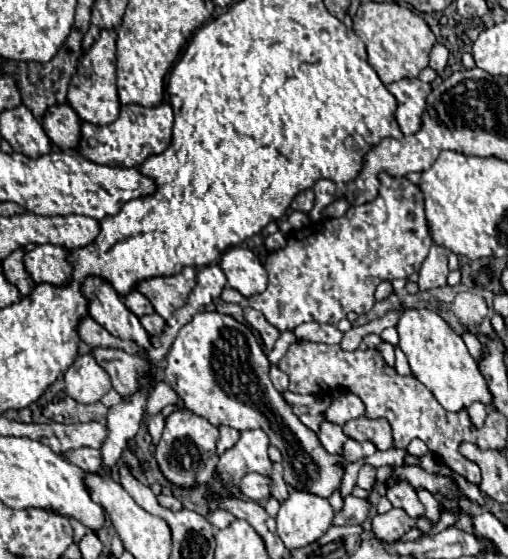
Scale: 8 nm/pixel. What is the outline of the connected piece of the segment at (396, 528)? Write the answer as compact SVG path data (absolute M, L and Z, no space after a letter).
M392 508L390 512L386 514L376 514L372 518L372 532L376 534L378 540L382 542L392 542L392 540L398 540L406 530L410 530L412 526L418 526L422 528L424 532L428 532L432 528L432 524L426 520L426 518L410 518L404 510L400 508Z

